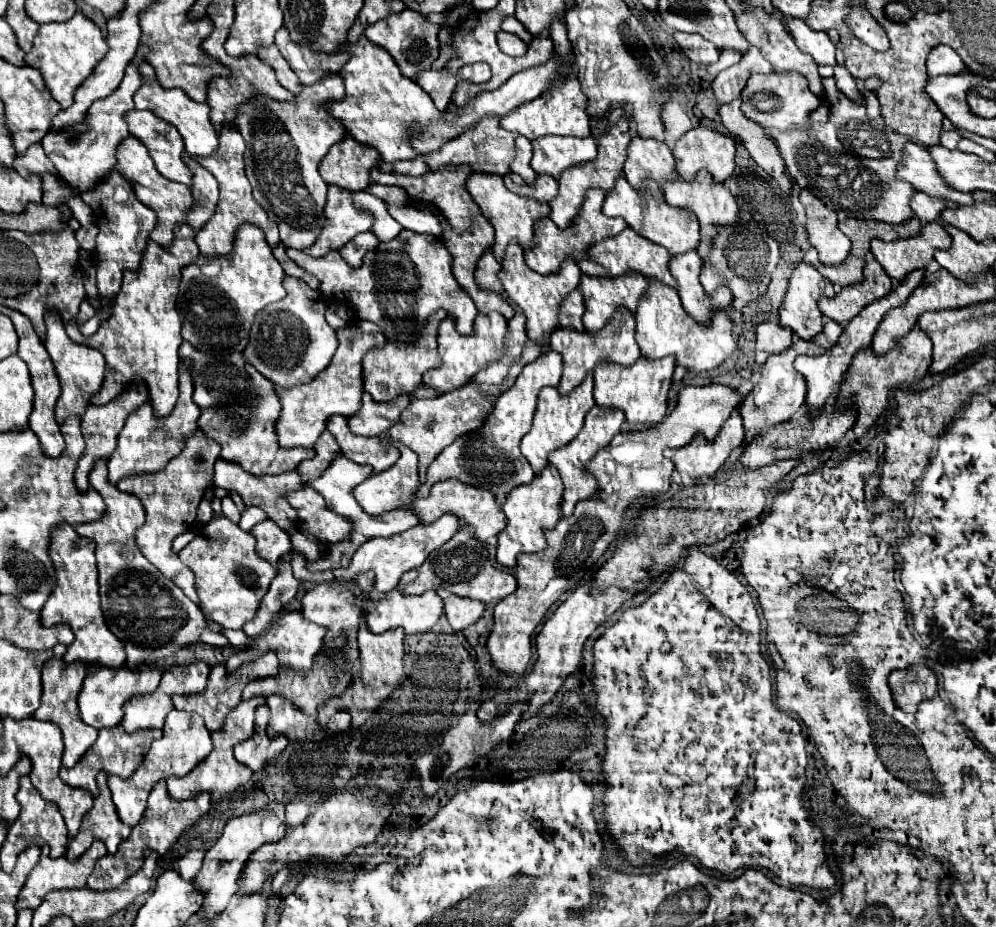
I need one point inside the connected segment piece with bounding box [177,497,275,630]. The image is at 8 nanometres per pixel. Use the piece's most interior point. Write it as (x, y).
(231, 579)

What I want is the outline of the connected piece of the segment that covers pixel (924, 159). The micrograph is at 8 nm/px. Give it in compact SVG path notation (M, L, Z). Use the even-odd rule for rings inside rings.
M907 142L905 150L903 150L903 160L899 162L897 168L897 176L899 180L907 180L911 186L915 186L915 190L925 192L929 196L937 196L937 198L947 198L957 202L959 206L963 204L973 204L971 194L965 192L957 192L953 188L949 188L937 174L935 162L931 160L929 152L915 144L915 142Z

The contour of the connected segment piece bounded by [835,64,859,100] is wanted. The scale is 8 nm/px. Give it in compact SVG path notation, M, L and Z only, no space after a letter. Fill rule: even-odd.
M835 66L835 80L837 80L837 86L839 86L839 90L843 90L843 94L845 96L849 96L849 98L853 98L855 100L855 96L859 96L857 92L857 86L855 86L855 82L853 82L853 76L851 76L851 72L845 68L845 66Z

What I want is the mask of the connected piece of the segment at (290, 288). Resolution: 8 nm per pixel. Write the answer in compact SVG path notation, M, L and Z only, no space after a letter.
M285 276L283 288L287 290L287 296L281 302L263 308L263 312L259 312L255 318L243 356L247 364L255 366L275 386L293 388L311 382L313 376L327 368L337 348L337 336L335 330L325 322L325 302L317 290L311 290L301 278L293 276Z

